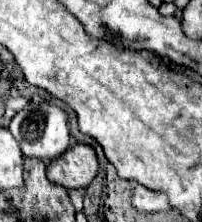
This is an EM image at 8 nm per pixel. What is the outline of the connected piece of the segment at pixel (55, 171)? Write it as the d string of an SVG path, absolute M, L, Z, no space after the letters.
M77 142L47 166L47 178L63 188L85 188L91 184L97 170L99 164L95 150L89 144Z

